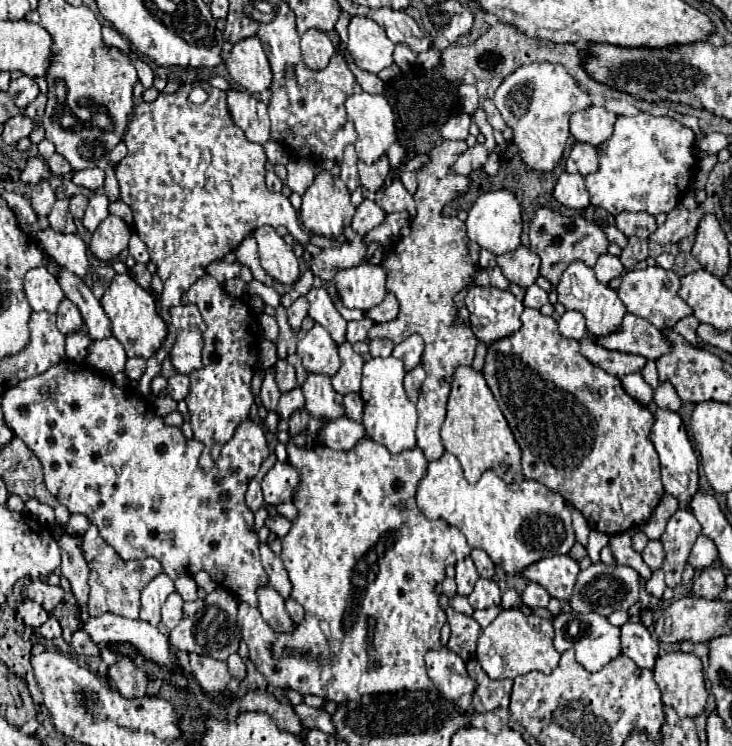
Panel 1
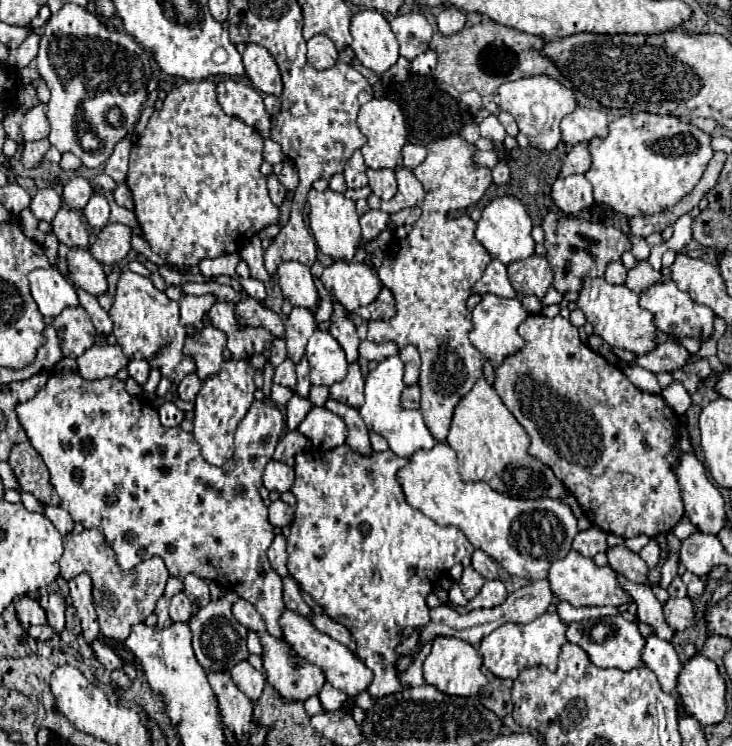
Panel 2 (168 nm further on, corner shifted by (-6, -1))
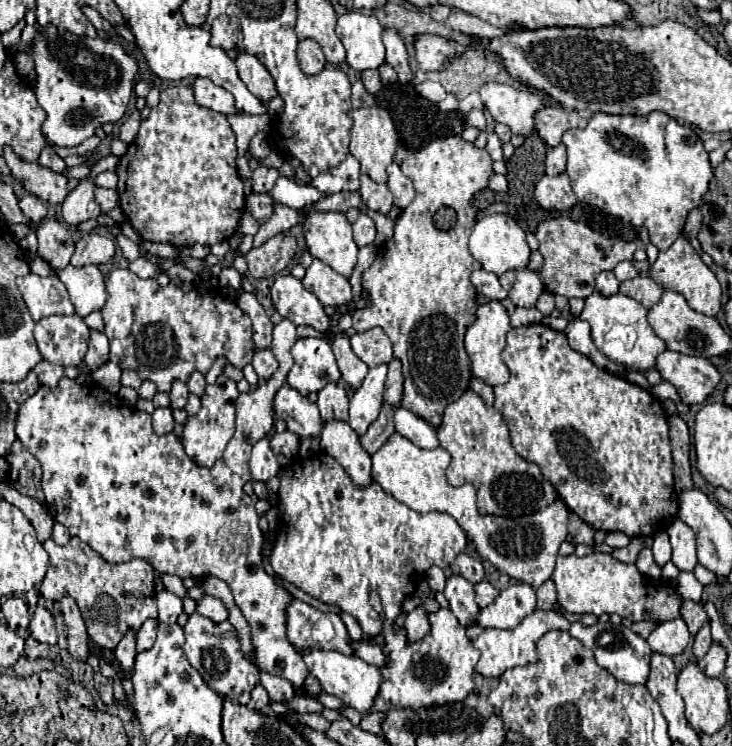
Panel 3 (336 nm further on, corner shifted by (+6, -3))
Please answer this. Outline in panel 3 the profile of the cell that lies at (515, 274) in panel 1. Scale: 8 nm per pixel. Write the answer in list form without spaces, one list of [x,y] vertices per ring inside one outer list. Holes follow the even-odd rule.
[[[520,269],[520,271],[506,271],[500,277],[500,285],[508,291],[508,297],[516,307],[534,307],[538,297],[544,291],[544,285],[536,271]]]

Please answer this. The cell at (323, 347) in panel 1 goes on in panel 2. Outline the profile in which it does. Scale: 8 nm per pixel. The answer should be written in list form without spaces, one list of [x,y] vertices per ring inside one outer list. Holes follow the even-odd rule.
[[[316,329],[306,345],[312,385],[334,385],[346,377],[348,361],[338,341],[322,329]]]

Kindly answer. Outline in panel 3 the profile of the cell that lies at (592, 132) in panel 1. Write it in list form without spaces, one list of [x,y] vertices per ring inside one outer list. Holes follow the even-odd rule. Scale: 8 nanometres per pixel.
[[[548,103],[544,109],[534,113],[534,123],[536,123],[538,137],[546,145],[556,147],[562,141],[560,135],[564,135],[564,131],[568,127],[584,127],[584,123],[588,123],[588,119],[584,119],[576,111],[568,111],[568,109]]]

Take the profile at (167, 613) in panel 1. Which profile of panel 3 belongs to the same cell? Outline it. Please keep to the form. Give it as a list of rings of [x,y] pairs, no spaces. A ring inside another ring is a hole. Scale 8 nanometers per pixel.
[[[160,591],[156,595],[156,605],[158,605],[158,621],[160,623],[176,623],[178,615],[182,613],[182,599],[170,591]]]

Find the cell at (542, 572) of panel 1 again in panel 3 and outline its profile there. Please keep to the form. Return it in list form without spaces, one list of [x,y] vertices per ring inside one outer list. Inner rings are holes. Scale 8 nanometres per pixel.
[[[592,553],[588,557],[558,557],[552,581],[558,589],[558,603],[568,613],[594,613],[594,615],[612,615],[618,613],[630,621],[652,621],[662,623],[680,617],[682,597],[676,593],[676,587],[670,581],[652,581],[642,575],[636,565],[626,565],[616,561],[608,553]]]

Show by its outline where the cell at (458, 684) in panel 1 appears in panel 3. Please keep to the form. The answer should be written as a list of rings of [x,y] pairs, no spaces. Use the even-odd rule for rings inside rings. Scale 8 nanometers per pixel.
[[[370,591],[370,605],[382,615],[384,627],[384,645],[382,651],[386,655],[386,665],[380,667],[382,673],[382,687],[380,697],[376,699],[372,711],[392,711],[392,709],[420,709],[430,705],[444,705],[444,703],[458,703],[468,697],[474,689],[474,667],[478,663],[480,651],[474,649],[472,641],[466,635],[466,629],[458,623],[450,609],[440,607],[434,613],[428,613],[430,633],[416,643],[408,643],[406,631],[396,629],[392,631],[392,621],[384,617],[380,597],[376,591]]]

